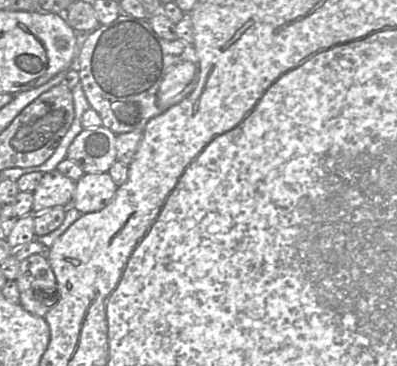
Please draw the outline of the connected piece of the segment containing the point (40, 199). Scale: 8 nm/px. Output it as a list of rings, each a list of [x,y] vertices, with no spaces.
[[[56,169],[46,172],[33,192],[33,212],[52,207],[68,207],[76,188],[76,181]]]

